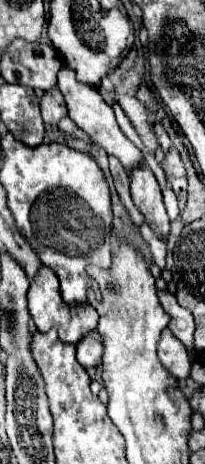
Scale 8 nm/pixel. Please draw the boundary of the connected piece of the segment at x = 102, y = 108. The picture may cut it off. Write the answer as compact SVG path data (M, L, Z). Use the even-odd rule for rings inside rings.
M63 67L59 71L59 79L57 79L57 87L59 91L63 93L65 97L65 103L67 103L67 111L69 111L69 117L71 121L81 129L85 131L93 143L97 143L99 147L103 147L107 151L107 155L113 155L121 161L121 165L129 171L129 169L135 169L139 165L145 165L145 159L143 159L143 153L125 137L125 133L119 129L117 125L117 119L115 119L115 113L113 109L103 101L103 97L99 95L97 89L85 85L85 83L79 83L75 79L75 71L71 71L69 67Z

